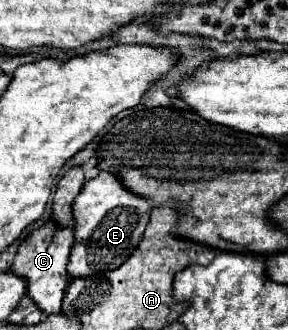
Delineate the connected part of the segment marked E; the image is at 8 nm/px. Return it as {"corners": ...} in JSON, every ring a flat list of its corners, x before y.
{"corners":[[99,172,95,178,87,180,81,194,75,198,75,244,69,258,69,276,93,276,95,272,105,272,111,268,117,268,131,256,131,252,137,248,139,240,143,238,143,232,149,224,149,214,153,210,153,202,145,196,139,196,123,186,121,178,115,172]]}

